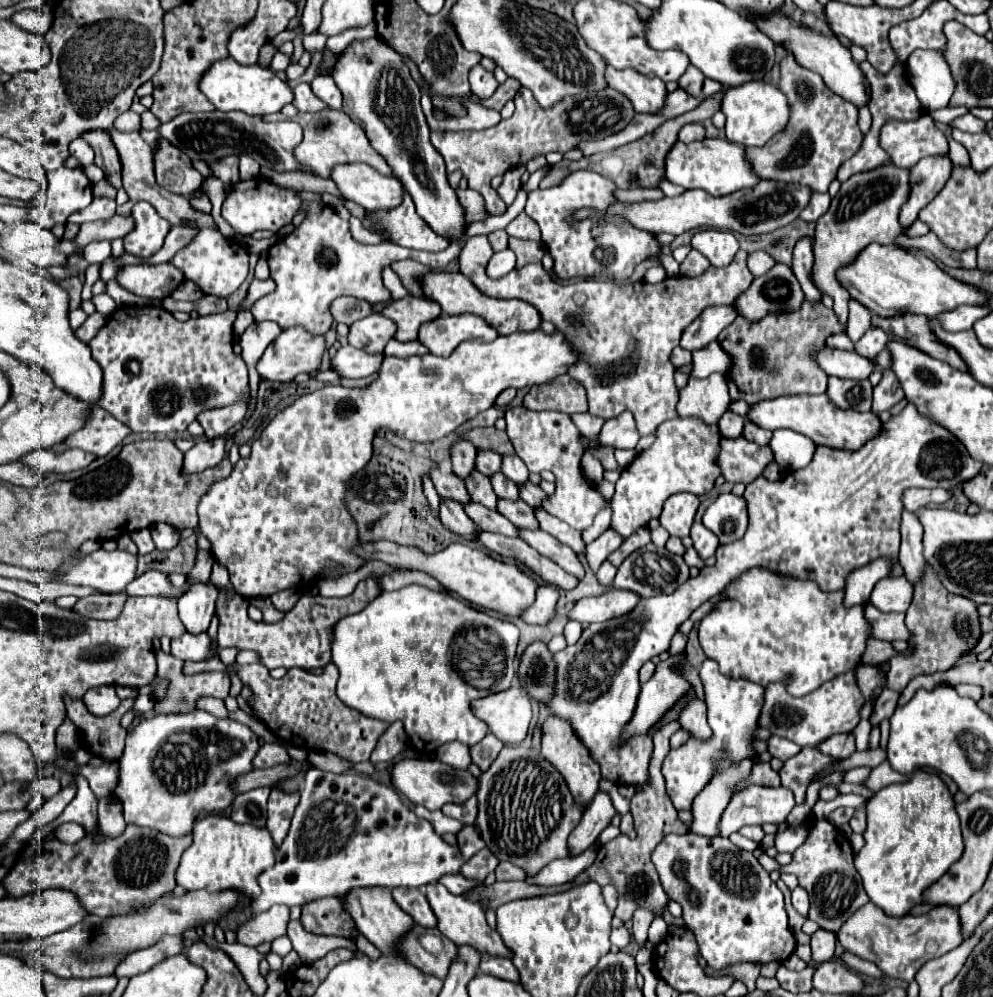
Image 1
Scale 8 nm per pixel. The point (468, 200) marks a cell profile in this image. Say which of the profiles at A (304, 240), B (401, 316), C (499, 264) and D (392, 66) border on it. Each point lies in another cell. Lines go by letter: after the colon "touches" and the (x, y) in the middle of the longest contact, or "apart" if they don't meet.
A: touches (477, 220)
B: apart
C: apart
D: touches (460, 206)

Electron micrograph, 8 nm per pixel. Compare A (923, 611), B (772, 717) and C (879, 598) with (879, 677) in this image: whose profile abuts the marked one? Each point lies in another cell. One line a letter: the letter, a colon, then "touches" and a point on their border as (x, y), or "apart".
A: touches (886, 679)
B: touches (860, 694)
C: apart

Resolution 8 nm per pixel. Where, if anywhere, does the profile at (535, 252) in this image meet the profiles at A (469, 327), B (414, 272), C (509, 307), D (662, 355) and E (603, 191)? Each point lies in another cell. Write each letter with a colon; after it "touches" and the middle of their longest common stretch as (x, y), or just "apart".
A: apart
B: apart
C: apart
D: touches (528, 264)
E: touches (545, 245)

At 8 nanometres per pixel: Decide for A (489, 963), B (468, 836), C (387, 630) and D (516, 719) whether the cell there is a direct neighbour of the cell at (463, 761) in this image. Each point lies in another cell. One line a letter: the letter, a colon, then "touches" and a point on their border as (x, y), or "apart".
A: apart
B: apart
C: touches (450, 742)
D: apart

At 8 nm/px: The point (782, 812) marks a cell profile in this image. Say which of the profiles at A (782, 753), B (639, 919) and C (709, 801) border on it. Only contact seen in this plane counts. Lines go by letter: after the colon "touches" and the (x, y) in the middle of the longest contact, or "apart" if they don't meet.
A: apart
B: apart
C: touches (723, 813)

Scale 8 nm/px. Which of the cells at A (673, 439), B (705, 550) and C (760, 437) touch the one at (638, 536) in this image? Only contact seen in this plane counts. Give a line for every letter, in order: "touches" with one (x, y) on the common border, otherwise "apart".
A: touches (635, 530)
B: apart
C: apart

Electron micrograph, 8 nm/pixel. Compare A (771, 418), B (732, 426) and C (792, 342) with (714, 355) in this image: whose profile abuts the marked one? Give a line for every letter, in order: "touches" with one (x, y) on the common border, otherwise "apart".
A: apart
B: apart
C: touches (729, 354)

